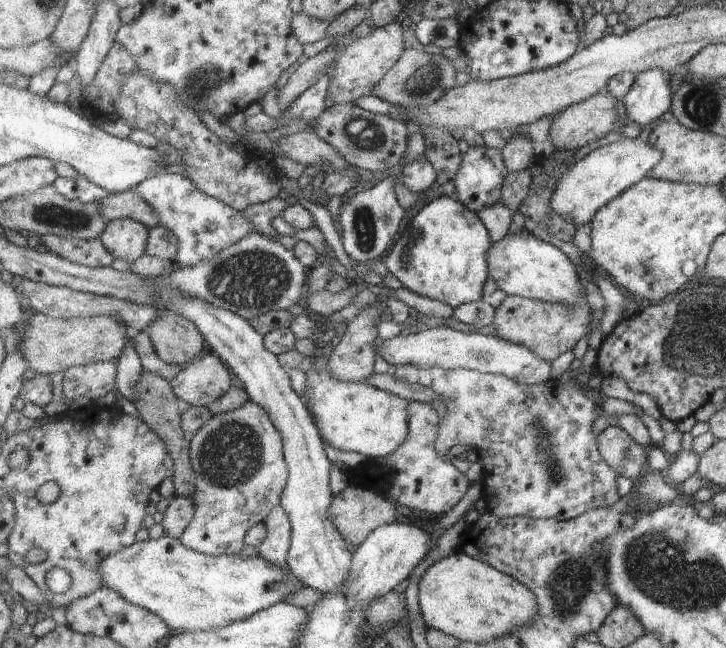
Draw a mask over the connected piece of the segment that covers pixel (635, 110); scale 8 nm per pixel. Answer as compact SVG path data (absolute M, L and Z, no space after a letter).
M655 68L636 75L633 88L622 100L626 108L627 123L647 128L670 110L671 90L667 84L669 74Z

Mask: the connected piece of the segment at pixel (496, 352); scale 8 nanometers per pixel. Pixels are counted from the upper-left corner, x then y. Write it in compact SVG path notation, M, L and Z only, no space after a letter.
M425 327L411 334L399 334L387 340L379 340L377 355L387 364L396 367L412 364L425 370L429 368L443 368L443 370L466 368L487 374L502 374L529 386L549 381L551 372L553 372L552 362L539 358L538 354L523 344L513 344L513 342L507 342L503 338L491 335L463 333L452 327Z

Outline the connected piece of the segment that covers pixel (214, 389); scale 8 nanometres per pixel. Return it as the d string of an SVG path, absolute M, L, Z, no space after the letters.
M211 353L187 364L170 383L184 407L209 406L232 387L231 372Z

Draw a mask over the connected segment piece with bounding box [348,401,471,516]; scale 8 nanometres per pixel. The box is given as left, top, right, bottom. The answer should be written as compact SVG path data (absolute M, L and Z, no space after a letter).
M409 401L409 436L407 436L407 440L399 446L399 450L395 454L382 458L380 463L368 461L364 466L354 468L348 479L348 484L355 482L355 484L374 489L378 493L389 494L399 504L404 504L413 510L435 514L435 516L441 516L441 514L443 516L451 512L463 500L463 496L467 494L471 484L465 474L459 472L450 461L447 462L445 458L441 458L441 455L437 452L436 444L437 438L439 438L439 424L441 424L441 418L431 405L419 401Z

